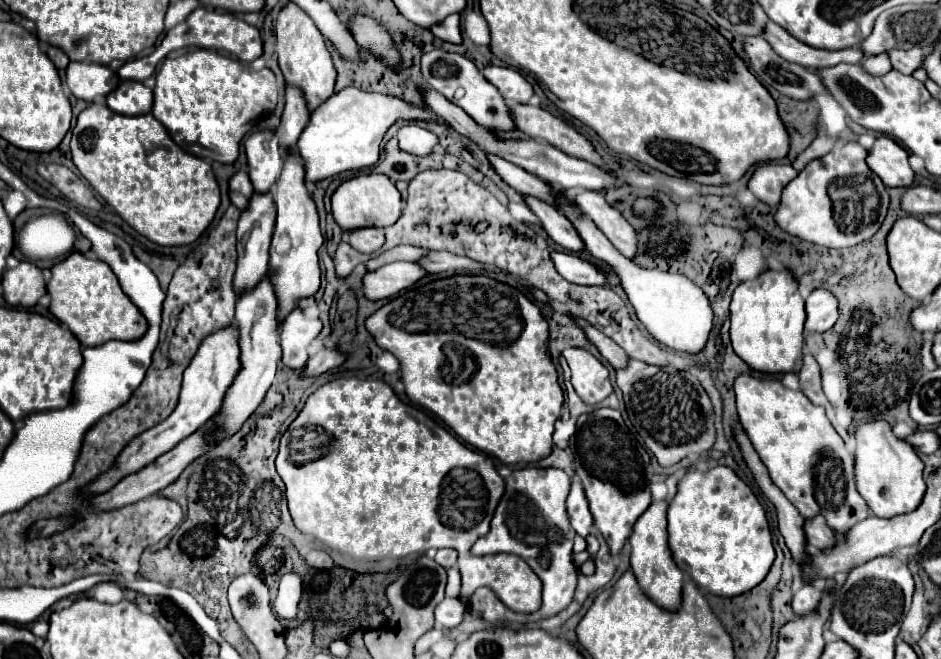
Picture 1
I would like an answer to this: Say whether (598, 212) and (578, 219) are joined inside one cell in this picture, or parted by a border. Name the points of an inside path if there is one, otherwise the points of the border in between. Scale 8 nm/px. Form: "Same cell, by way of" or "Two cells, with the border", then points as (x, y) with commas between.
Two cells, with the border (574, 200), (579, 205), (579, 208), (588, 216), (588, 219), (593, 220), (596, 227), (609, 239), (609, 242), (623, 256), (632, 259)

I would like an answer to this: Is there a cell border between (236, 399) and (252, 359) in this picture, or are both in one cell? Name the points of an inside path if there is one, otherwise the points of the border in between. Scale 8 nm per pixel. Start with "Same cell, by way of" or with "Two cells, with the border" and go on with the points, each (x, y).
Same cell, by way of (240, 398)

